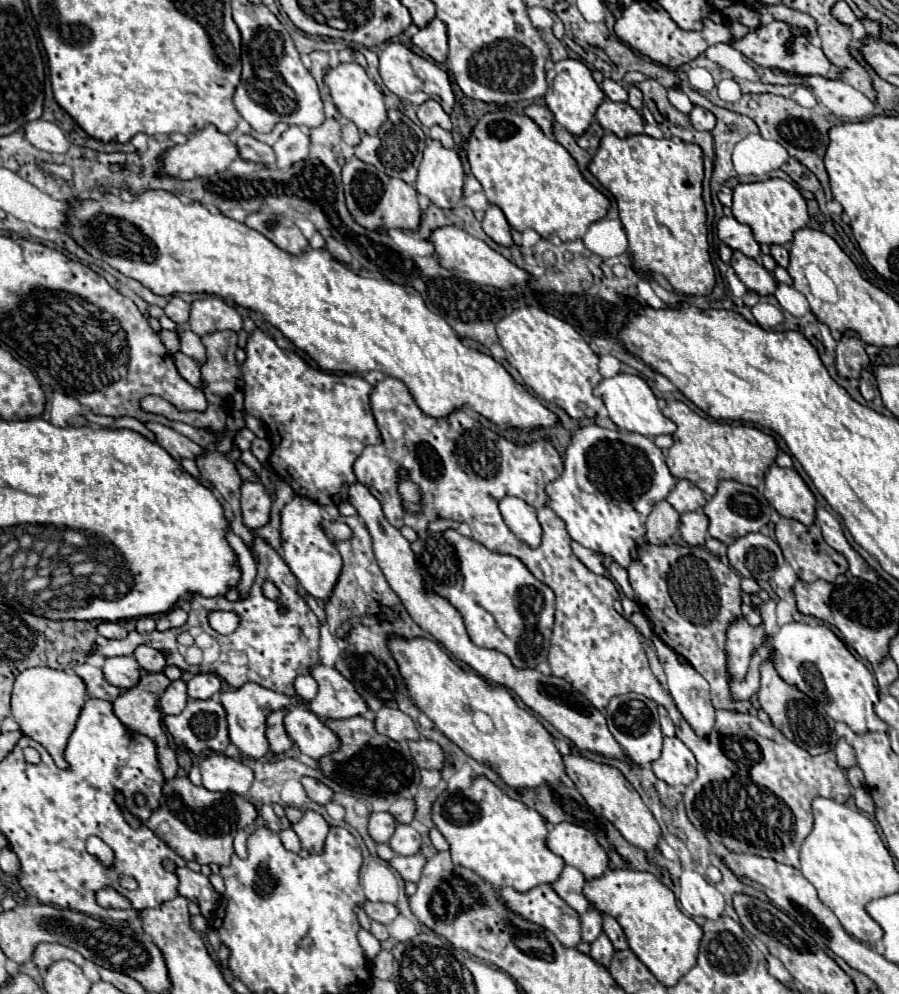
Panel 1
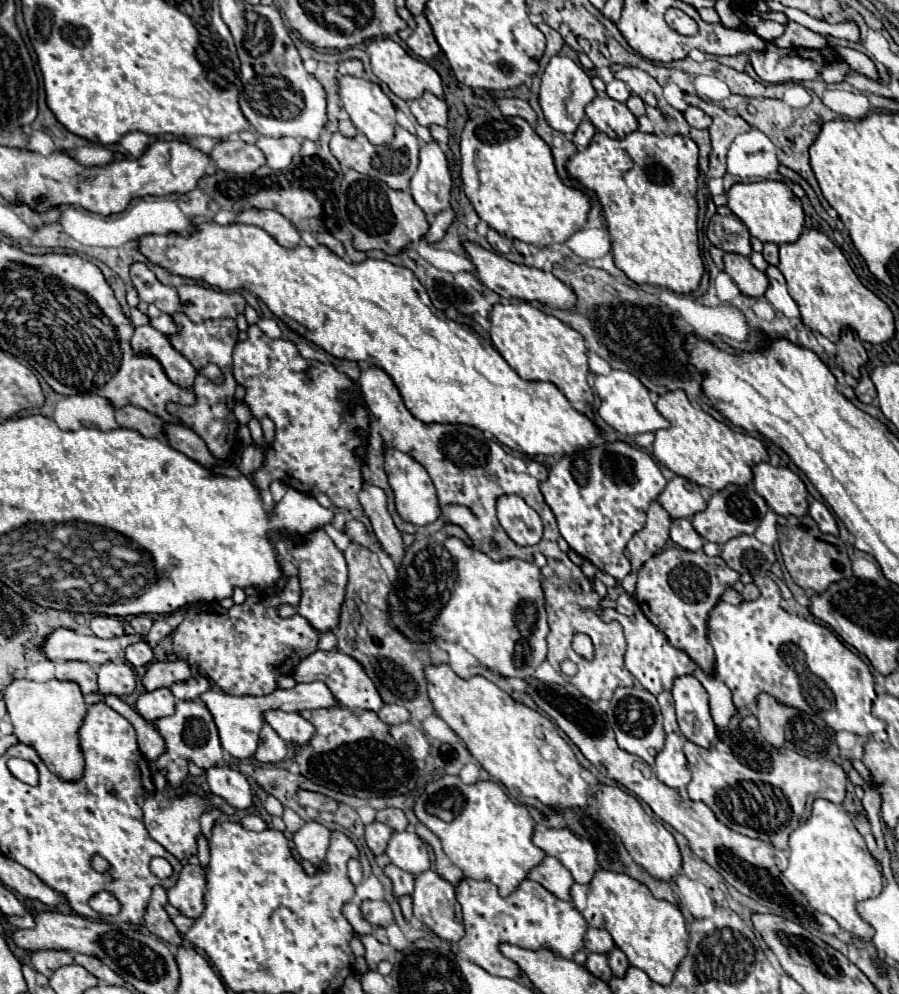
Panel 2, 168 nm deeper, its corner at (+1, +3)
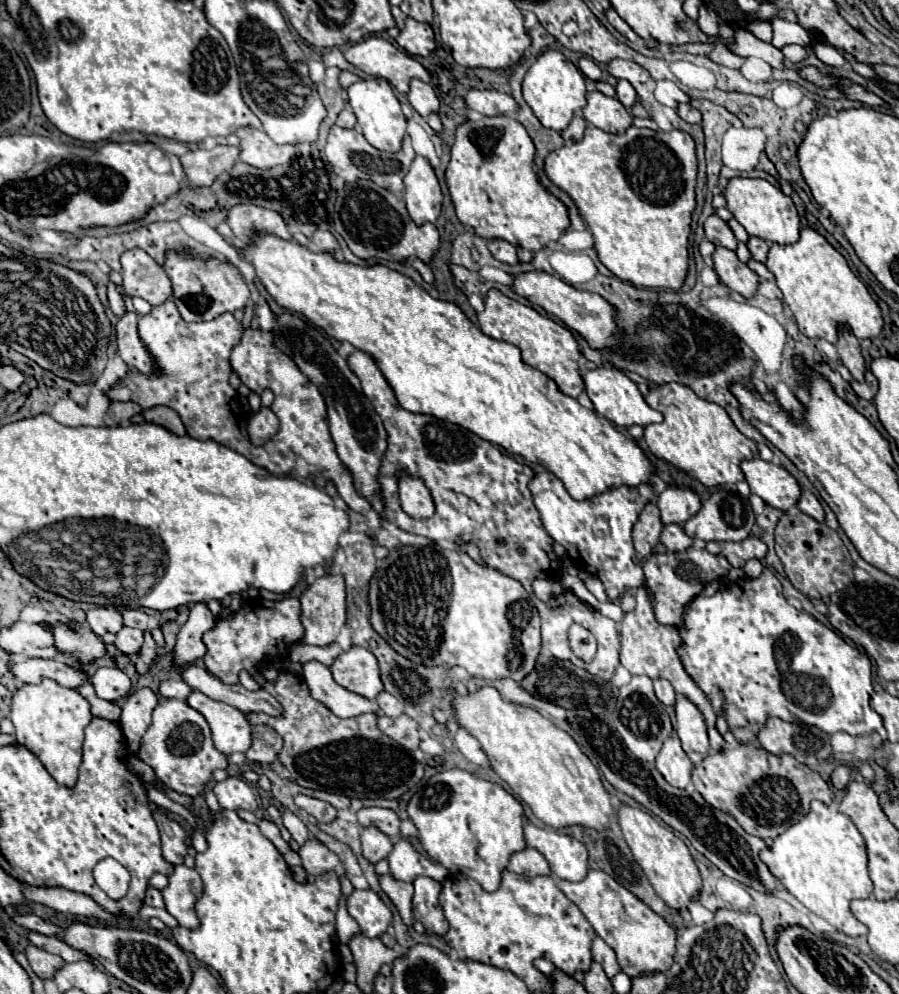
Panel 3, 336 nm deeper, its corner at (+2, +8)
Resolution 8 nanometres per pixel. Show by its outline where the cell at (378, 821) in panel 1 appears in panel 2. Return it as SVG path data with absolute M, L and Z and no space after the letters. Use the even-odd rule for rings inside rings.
M375 821L365 827L365 841L367 841L367 847L373 851L373 855L385 853L391 835L393 835L393 829L387 827L385 823Z

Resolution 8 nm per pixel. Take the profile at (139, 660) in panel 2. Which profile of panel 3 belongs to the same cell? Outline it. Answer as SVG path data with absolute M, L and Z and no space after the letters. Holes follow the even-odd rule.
M124 626L124 628L116 634L114 646L116 646L120 652L124 652L124 654L134 656L134 654L138 654L142 642L144 642L144 632L142 632L142 630L126 628L126 626Z

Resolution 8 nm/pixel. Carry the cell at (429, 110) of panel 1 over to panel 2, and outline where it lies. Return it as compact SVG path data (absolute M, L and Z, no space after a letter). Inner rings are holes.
M425 91L419 99L409 101L409 109L419 125L447 125L447 105L443 99Z

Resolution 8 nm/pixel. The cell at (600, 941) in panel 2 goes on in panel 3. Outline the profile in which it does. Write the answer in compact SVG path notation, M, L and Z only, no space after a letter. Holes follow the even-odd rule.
M594 936L594 940L592 940L592 958L598 964L602 964L602 968L604 968L608 978L612 978L616 972L620 972L620 966L616 962L614 950L600 936Z

